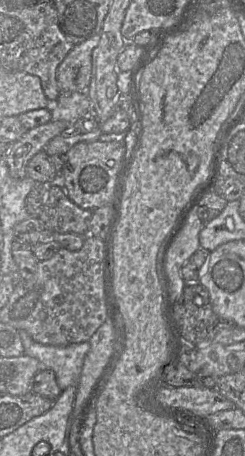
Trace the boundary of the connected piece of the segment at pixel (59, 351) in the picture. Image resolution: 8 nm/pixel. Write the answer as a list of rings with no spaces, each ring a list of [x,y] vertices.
[[[19,330],[19,333],[24,347],[24,355],[36,358],[41,364],[41,370],[46,368],[51,369],[55,373],[56,381],[62,391],[69,386],[76,386],[77,391],[77,385],[80,379],[82,366],[85,356],[90,349],[90,343],[82,342],[68,346],[44,345],[34,341],[24,330]]]

